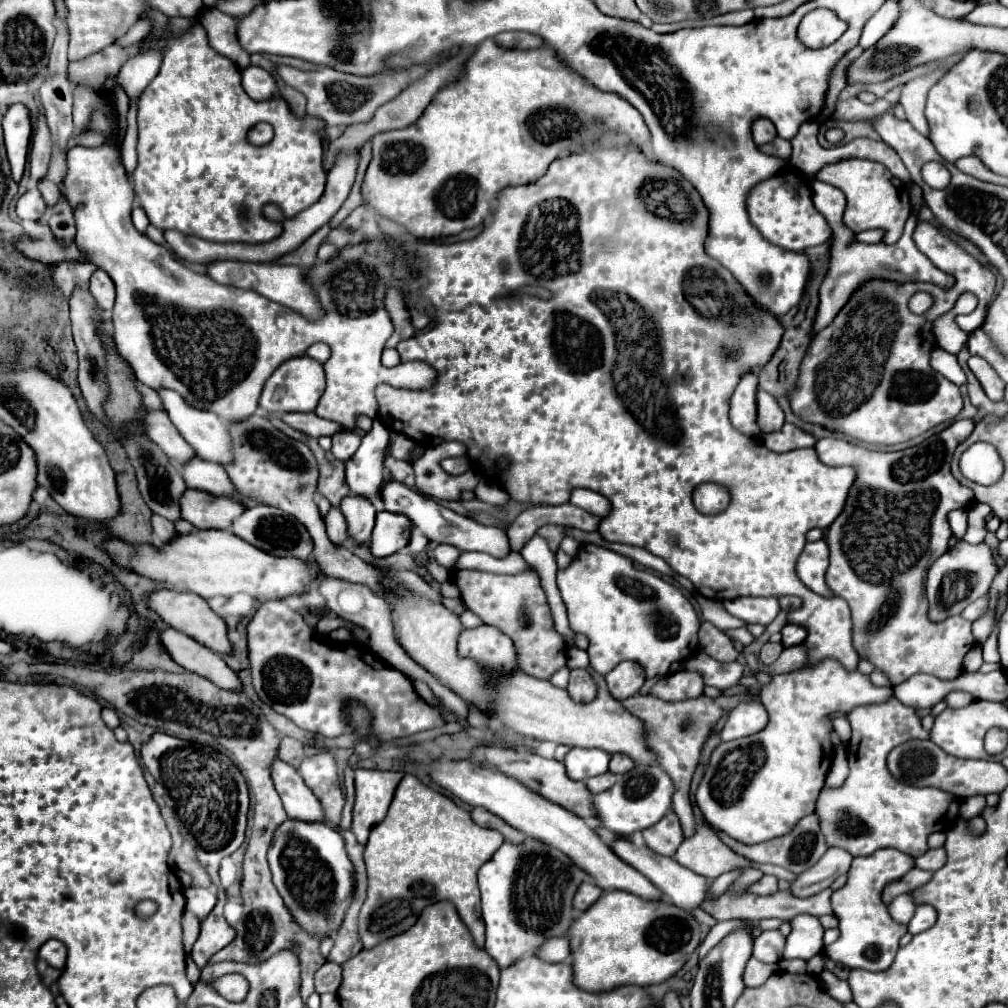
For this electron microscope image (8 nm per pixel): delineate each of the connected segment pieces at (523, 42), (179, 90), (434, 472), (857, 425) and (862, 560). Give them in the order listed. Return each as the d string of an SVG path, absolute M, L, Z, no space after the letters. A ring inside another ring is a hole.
M511 31L511 33L495 35L495 43L503 49L539 49L543 45L543 39L531 33Z
M199 23L181 37L159 39L153 49L163 49L163 65L159 75L141 93L137 113L137 167L131 173L135 193L149 223L161 231L175 229L219 243L265 243L275 239L283 225L281 221L263 217L263 207L267 203L277 205L285 217L295 217L323 195L327 175L321 167L323 141L319 133L325 129L325 123L313 115L299 117L291 113L283 97L253 101L241 87L239 67L209 47L207 33ZM261 121L273 125L275 137L265 147L253 147L247 143L247 129Z
M441 443L437 447L429 447L425 455L413 463L415 485L419 493L433 499L459 499L461 491L473 491L480 482L480 475L467 471L453 477L441 467L441 461L445 457L455 457L463 453L465 445L461 443Z
M919 223L913 241L931 263L957 279L955 287L943 291L931 283L899 285L869 281L857 289L833 323L815 335L801 363L797 391L789 401L793 413L803 421L869 445L897 445L939 423L955 419L963 409L959 387L945 377L935 377L929 365L929 353L933 349L933 333L929 329L939 315L953 309L963 293L973 293L979 303L973 313L957 315L957 325L965 333L981 327L987 305L995 293L995 275L931 223ZM917 291L925 291L935 299L935 305L923 315L913 315L907 309L909 297Z
M959 419L955 421L953 425L949 425L943 433L939 435L933 435L929 437L923 445L919 447L911 447L911 449L905 449L905 451L895 451L895 453L881 453L881 451L869 451L865 447L859 447L859 445L853 445L853 443L847 443L843 439L821 439L817 441L817 445L813 447L817 451L817 457L821 459L822 463L829 465L829 467L841 467L841 465L849 465L855 469L855 483L853 483L853 489L851 489L851 495L845 503L845 509L841 511L841 515L831 523L831 527L827 529L827 545L829 545L829 551L831 551L831 563L829 563L829 569L825 573L825 581L829 585L829 589L843 597L849 607L851 607L851 613L853 613L853 647L855 651L859 653L859 657L867 659L877 671L885 673L891 681L891 685L899 685L901 681L907 681L911 675L917 675L917 673L927 673L927 675L933 675L933 677L941 677L941 679L957 679L961 673L963 673L963 657L965 653L973 647L975 639L973 639L973 633L971 633L971 621L965 621L961 615L953 617L953 619L945 619L941 623L933 623L929 621L929 603L925 601L925 575L927 575L927 569L931 567L931 563L943 555L949 547L949 537L953 535L951 533L951 527L949 527L949 513L955 511L955 509L967 509L971 503L973 503L973 491L963 487L949 471L949 463L951 463L951 457L953 457L953 451L955 447L965 441L975 429L975 423L971 419ZM899 495L905 495L907 501L901 501Z

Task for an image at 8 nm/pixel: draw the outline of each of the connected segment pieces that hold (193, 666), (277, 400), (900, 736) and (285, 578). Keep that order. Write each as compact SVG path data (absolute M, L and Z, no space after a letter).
M167 627L161 633L161 641L165 649L171 653L173 661L185 667L191 673L197 673L201 677L207 677L213 681L219 689L237 689L237 693L243 693L241 679L237 673L223 661L221 655L213 653L205 645L197 643L195 639L187 637L181 631L175 631Z
M291 357L281 367L273 371L273 375L267 379L263 393L259 397L259 407L267 413L289 413L289 411L315 411L323 391L325 391L325 375L323 365L313 361L311 357Z
M891 697L885 703L877 705L861 705L849 713L851 729L855 729L855 743L849 741L847 753L849 753L849 775L845 783L837 789L823 789L817 799L815 815L819 817L819 827L825 837L827 847L841 847L849 851L853 857L857 855L871 855L877 849L893 847L899 849L911 857L921 857L921 853L929 851L927 837L937 829L935 825L951 825L951 821L959 815L959 799L951 793L939 791L935 787L917 789L911 785L905 785L891 777L885 759L893 747L897 747L901 741L909 739L929 739L929 733L921 727L921 719L917 717L915 709L901 705L895 697Z
M207 529L193 531L189 535L179 535L165 547L149 547L149 545L127 545L123 541L107 541L105 547L113 555L119 565L127 565L129 569L161 581L165 587L173 587L175 583L187 585L193 593L203 599L211 597L233 597L237 593L251 595L259 601L285 599L289 595L309 593L313 581L319 577L321 569L313 559L301 561L297 557L273 557L239 539L231 531Z

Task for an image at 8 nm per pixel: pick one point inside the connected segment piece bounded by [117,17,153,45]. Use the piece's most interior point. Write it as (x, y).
(143, 26)

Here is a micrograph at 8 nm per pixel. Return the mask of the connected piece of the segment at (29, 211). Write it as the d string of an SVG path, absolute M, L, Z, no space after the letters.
M31 189L31 191L23 193L17 201L17 217L21 217L21 219L39 221L45 211L47 211L45 199L41 197L41 193L37 189Z

